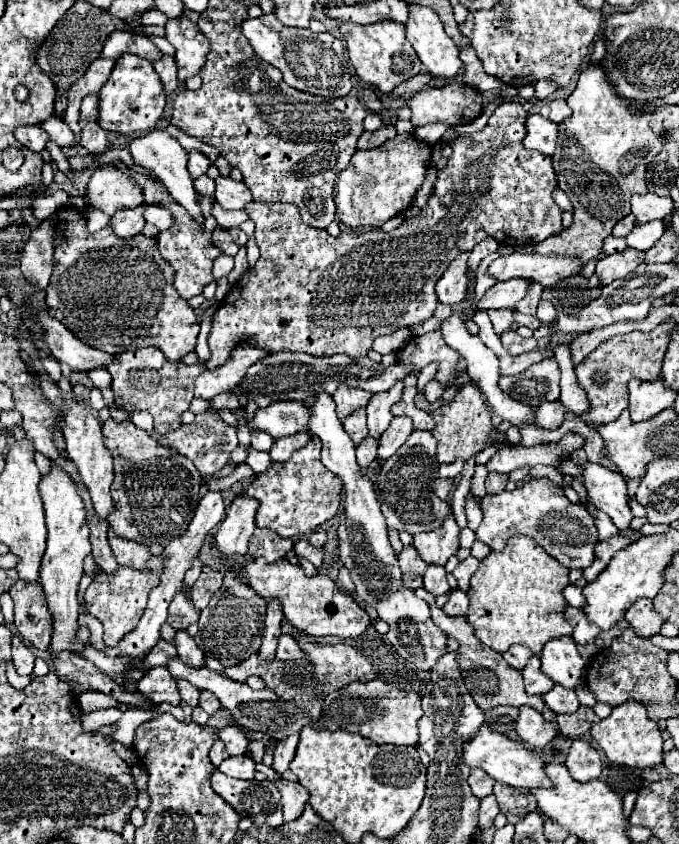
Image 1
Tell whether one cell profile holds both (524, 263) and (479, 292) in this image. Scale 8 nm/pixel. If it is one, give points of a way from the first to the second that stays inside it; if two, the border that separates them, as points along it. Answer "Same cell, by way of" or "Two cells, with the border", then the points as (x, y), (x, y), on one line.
Two cells, with the border (499, 281), (489, 273), (489, 266), (491, 265), (491, 262), (493, 262), (493, 260), (497, 260), (497, 258), (501, 256)

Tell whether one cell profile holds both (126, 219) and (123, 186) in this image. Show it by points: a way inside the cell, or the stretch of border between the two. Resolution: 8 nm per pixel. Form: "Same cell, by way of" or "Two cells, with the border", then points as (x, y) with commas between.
Two cells, with the border (111, 217), (115, 212), (124, 209), (137, 208), (137, 206), (141, 206), (141, 204), (144, 203)

